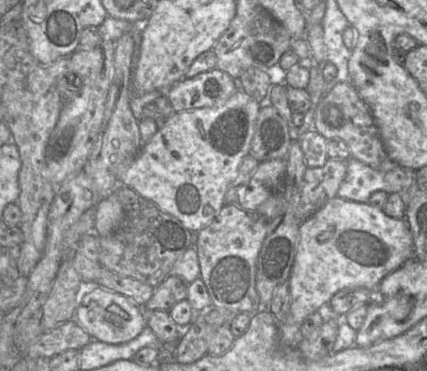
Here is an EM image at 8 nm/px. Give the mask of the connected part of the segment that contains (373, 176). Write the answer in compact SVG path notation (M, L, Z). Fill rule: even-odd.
M349 158L347 172L337 196L350 201L367 203L376 191L393 193L393 186L387 181L386 172L378 171L365 163Z

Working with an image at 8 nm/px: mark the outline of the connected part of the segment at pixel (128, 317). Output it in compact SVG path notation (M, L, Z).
M102 286L83 294L75 314L80 322L79 325L85 329L92 339L108 344L129 342L147 327L143 308L133 303L126 296Z

